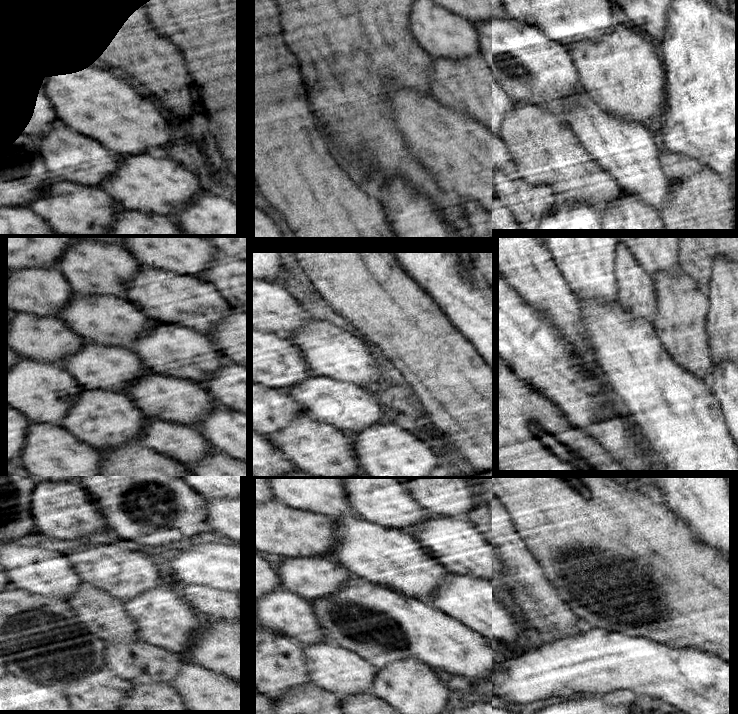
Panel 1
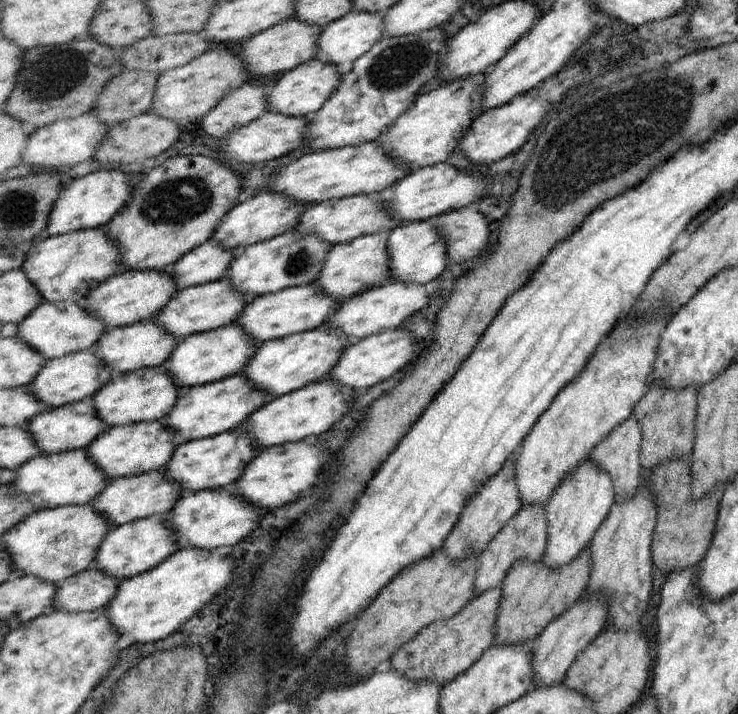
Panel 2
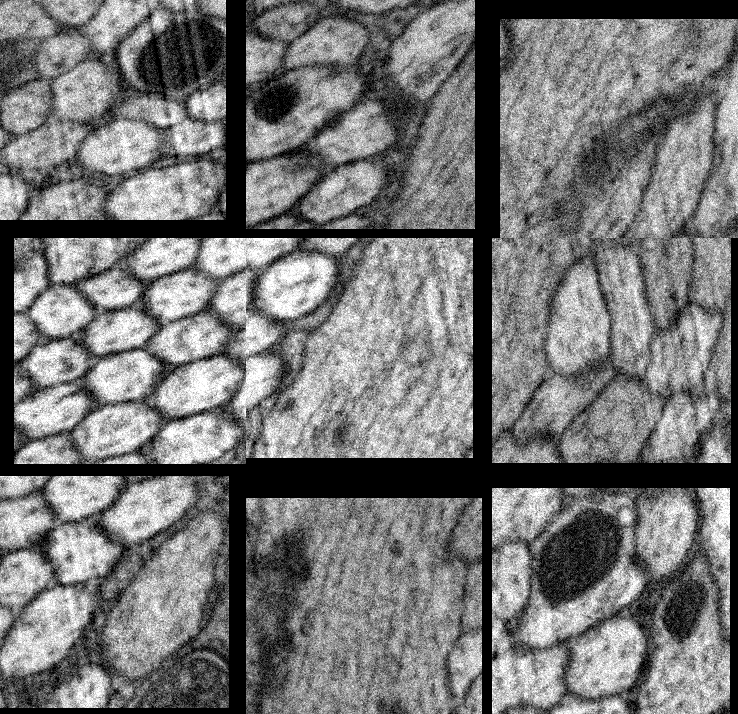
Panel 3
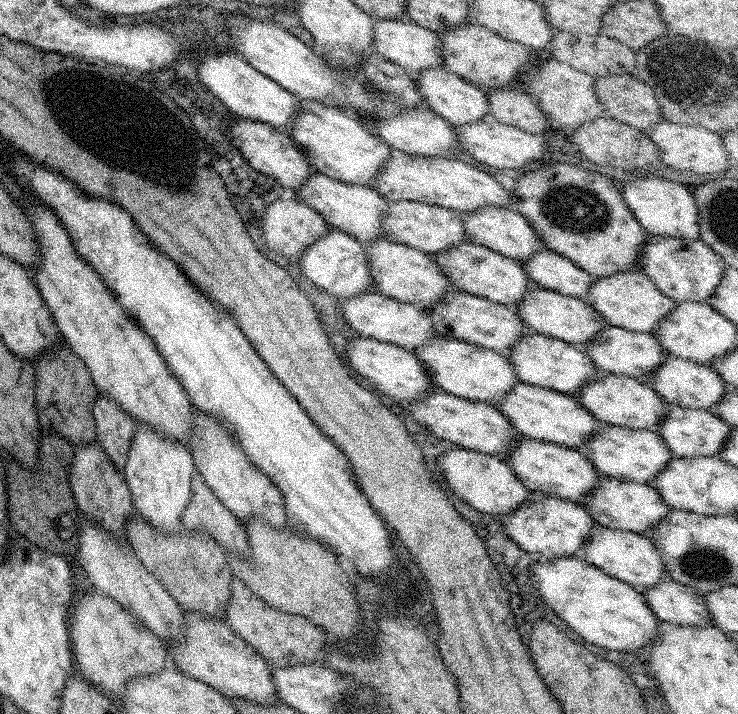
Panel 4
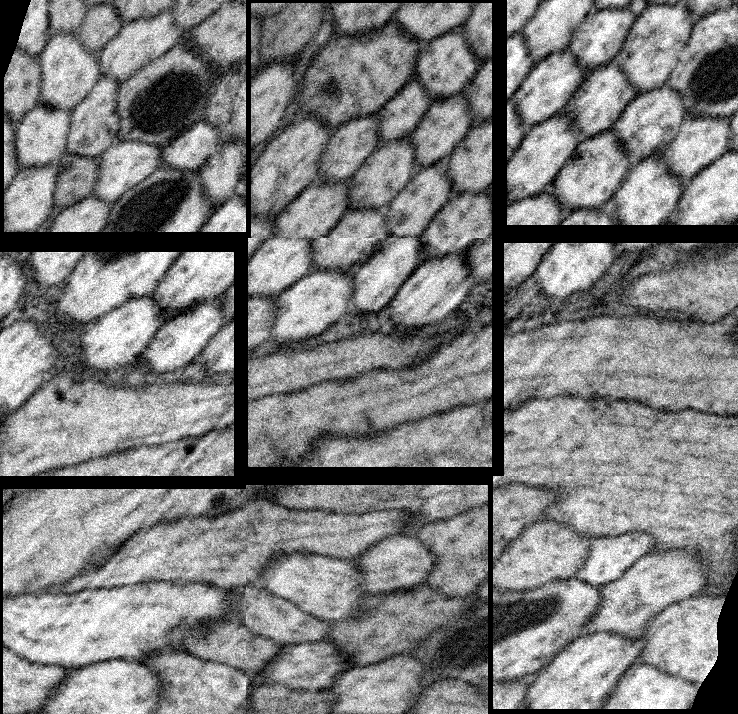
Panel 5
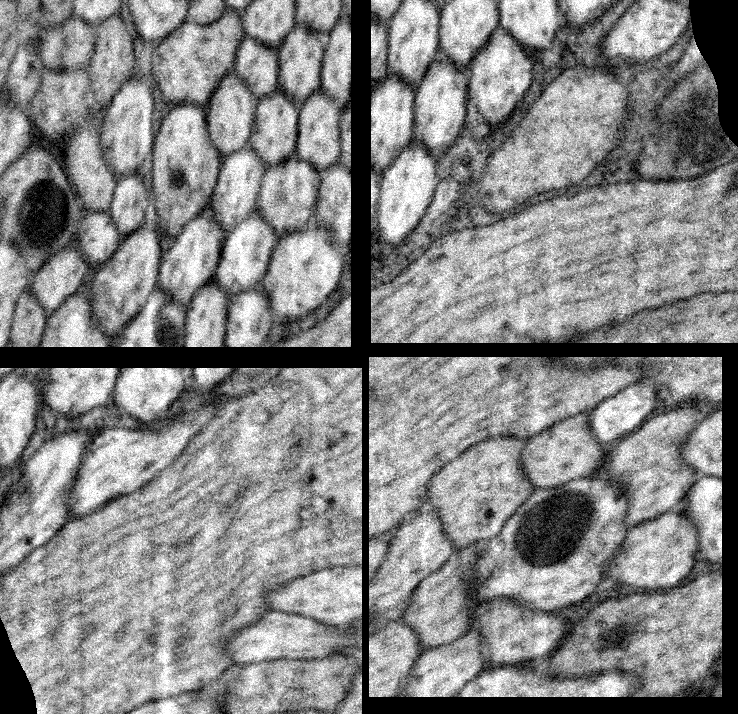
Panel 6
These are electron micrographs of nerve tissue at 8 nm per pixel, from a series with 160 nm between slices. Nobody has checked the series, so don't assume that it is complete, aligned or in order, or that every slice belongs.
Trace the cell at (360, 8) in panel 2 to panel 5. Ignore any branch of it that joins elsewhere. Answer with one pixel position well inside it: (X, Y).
(76, 176)

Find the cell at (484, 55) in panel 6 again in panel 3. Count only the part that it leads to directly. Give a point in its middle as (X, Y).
(147, 506)

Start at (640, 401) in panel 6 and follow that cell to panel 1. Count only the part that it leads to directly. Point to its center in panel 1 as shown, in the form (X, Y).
(442, 35)

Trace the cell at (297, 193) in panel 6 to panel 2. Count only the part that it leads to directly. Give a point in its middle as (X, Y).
(351, 268)

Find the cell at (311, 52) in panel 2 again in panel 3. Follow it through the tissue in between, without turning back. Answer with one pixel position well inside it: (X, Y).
(169, 54)

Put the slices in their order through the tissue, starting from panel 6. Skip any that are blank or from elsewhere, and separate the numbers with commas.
6, 3, 5, 1, 4, 2

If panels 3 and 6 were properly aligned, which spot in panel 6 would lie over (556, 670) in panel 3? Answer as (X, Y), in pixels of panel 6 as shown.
(682, 482)

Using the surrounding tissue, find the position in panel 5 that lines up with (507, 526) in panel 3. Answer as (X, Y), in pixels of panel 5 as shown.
(455, 561)

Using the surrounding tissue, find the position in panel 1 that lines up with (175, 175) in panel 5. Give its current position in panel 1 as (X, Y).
(300, 612)

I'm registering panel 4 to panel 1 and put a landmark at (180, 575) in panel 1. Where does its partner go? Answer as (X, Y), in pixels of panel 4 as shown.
(560, 141)

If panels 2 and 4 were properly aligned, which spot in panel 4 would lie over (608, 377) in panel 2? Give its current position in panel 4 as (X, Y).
(129, 377)

